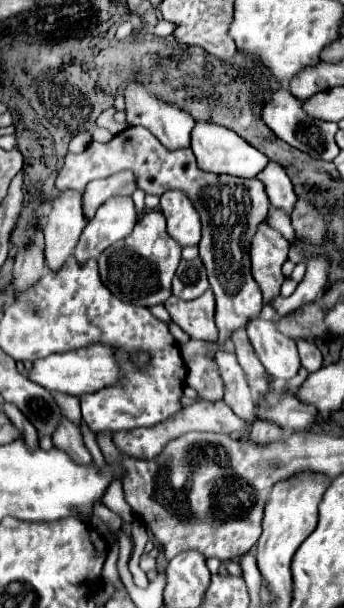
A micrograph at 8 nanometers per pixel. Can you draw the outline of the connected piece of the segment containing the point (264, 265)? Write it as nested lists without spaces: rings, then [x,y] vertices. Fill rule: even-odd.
[[[263,221],[251,239],[251,271],[253,279],[261,287],[265,305],[279,295],[281,283],[285,281],[281,267],[287,261],[287,251],[289,241]]]

